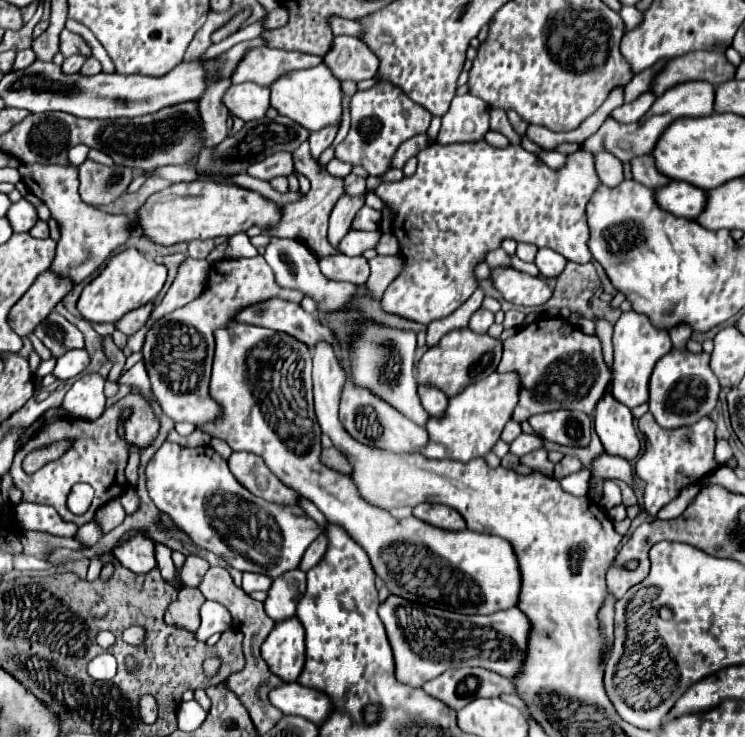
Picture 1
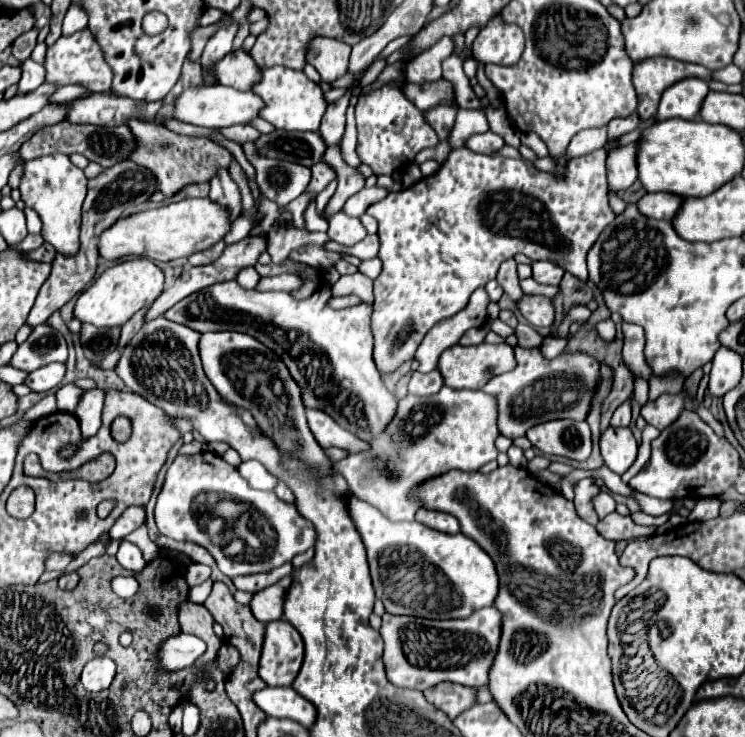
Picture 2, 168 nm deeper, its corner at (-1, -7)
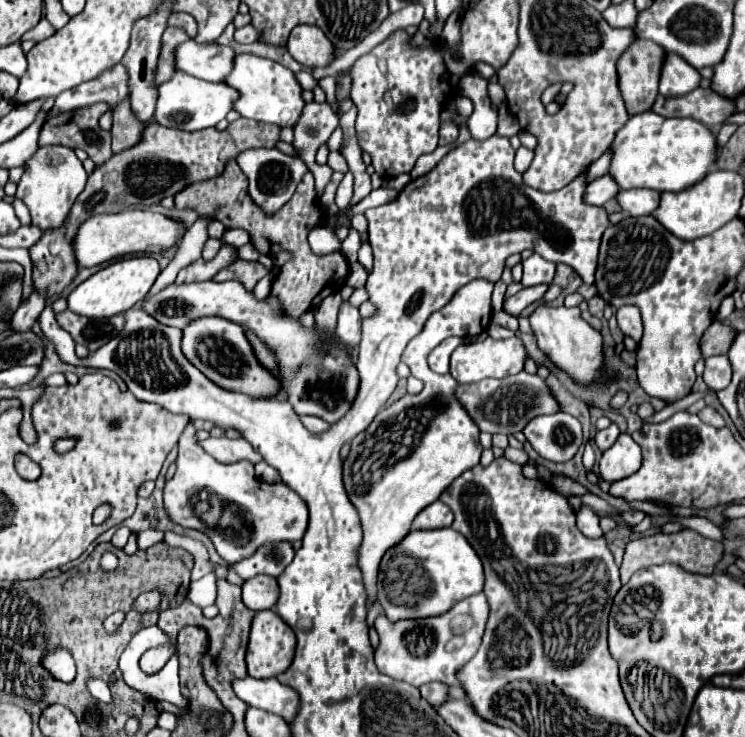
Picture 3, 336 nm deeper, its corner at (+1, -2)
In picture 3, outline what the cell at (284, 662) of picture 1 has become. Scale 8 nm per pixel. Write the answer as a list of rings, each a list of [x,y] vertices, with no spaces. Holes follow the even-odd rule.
[[[275,611],[257,613],[247,649],[249,675],[255,679],[281,675],[293,661],[295,643],[293,629]]]

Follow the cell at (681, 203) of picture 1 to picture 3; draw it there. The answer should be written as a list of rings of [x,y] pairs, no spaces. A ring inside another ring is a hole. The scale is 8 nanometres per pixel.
[[[629,189],[629,191],[619,191],[617,199],[625,213],[639,217],[639,215],[651,215],[651,211],[661,201],[661,193],[645,189]]]

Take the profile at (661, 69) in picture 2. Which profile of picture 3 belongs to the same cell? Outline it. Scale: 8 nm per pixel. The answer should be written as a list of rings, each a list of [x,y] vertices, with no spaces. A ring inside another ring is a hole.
[[[635,39],[631,43],[631,47],[621,55],[621,59],[617,63],[619,89],[621,89],[621,95],[625,99],[629,115],[645,113],[653,107],[653,103],[657,99],[657,85],[659,85],[663,61],[665,61],[665,49],[659,47],[657,43],[651,43],[651,41],[645,41],[645,39]]]

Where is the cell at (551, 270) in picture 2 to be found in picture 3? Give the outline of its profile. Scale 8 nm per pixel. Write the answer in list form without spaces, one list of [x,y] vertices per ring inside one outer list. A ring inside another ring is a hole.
[[[533,253],[529,259],[523,261],[523,279],[521,279],[523,287],[541,285],[541,283],[549,285],[553,277],[555,277],[555,263],[543,259],[541,255]]]

